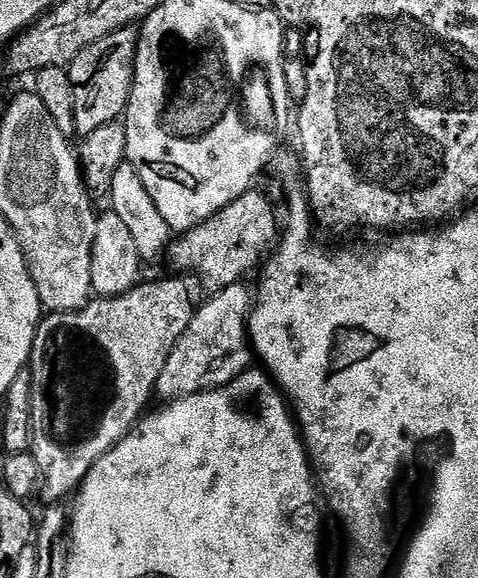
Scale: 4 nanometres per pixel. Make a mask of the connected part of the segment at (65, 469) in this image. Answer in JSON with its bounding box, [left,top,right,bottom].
[28,276,196,503]

